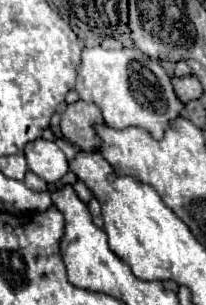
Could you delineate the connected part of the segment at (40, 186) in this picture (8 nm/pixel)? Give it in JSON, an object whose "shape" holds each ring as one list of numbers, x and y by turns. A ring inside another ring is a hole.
{"shape":[[30,170,26,172,24,184,26,184,30,190,36,190,36,192,46,192,46,190,48,190,48,184,46,184,42,178,38,178,36,174,32,174]]}

